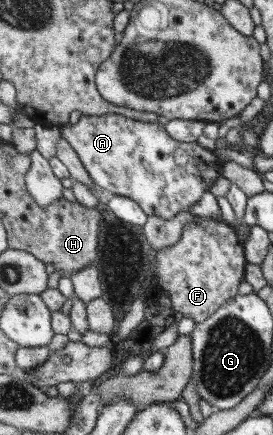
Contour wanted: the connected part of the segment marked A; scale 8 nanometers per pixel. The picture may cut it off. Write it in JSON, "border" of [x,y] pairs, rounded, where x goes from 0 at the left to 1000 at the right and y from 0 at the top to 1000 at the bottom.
{"border":[[[381,262],[374,267],[300,264],[282,285],[260,287],[249,283],[234,290],[220,290],[220,303],[227,320],[249,324],[253,331],[264,333],[264,340],[286,352],[308,386],[322,393],[330,409],[348,418],[363,434],[381,437],[396,448],[465,451],[469,455],[480,455],[527,480],[527,487],[542,497],[568,492],[601,506],[615,506],[619,501],[637,501],[656,487],[700,483],[700,478],[740,455],[751,437],[769,432],[769,423],[791,418],[791,414],[817,400],[813,391],[821,377],[813,377],[810,368],[795,363],[780,347],[725,333],[718,324],[685,329],[630,317],[608,303],[601,290],[582,283],[513,280],[513,276],[454,271],[454,267],[440,267],[440,262]]]}

